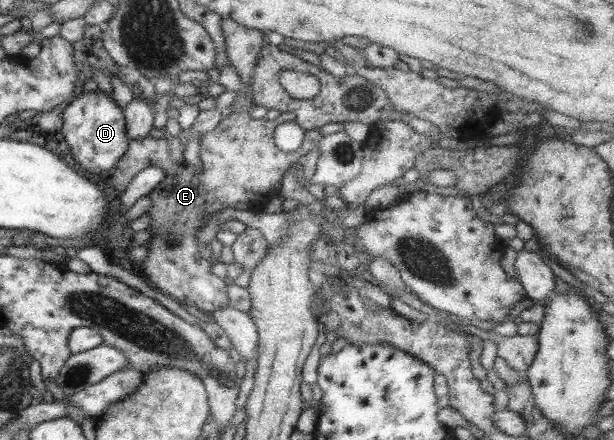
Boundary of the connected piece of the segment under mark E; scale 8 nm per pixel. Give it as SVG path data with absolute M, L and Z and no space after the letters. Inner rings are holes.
M228 17L221 20L221 26L223 34L225 35L228 61L234 65L236 73L238 73L242 83L244 83L244 89L242 92L237 92L237 98L231 105L233 107L232 113L227 118L221 120L219 126L201 137L202 167L195 168L185 160L175 162L170 156L170 145L168 145L166 140L163 137L154 138L148 135L140 139L129 140L129 148L118 162L118 165L110 173L112 177L109 178L110 185L121 196L142 169L146 169L146 167L159 167L164 171L165 178L148 195L145 195L148 199L152 199L152 207L145 213L150 216L149 227L153 231L153 236L149 238L149 242L147 241L148 257L144 261L144 273L146 273L148 281L154 287L160 287L162 293L168 293L168 297L180 300L187 306L190 305L190 307L195 307L209 314L214 310L228 307L230 301L227 295L226 283L220 277L213 275L211 271L212 264L200 256L200 247L198 246L196 233L205 225L205 217L222 211L226 207L243 211L254 211L260 205L264 207L269 202L268 199L275 197L280 191L280 181L282 181L286 171L298 161L303 161L303 157L308 151L317 148L320 140L323 138L319 130L305 131L302 150L298 151L298 153L286 153L278 149L278 146L273 140L274 126L288 121L294 122L295 115L292 112L282 112L275 118L274 122L268 119L254 121L253 117L250 116L250 107L254 105L251 100L251 96L253 97L251 83L257 65L256 59L259 58L262 46L265 44L262 36L263 31L248 29Z

